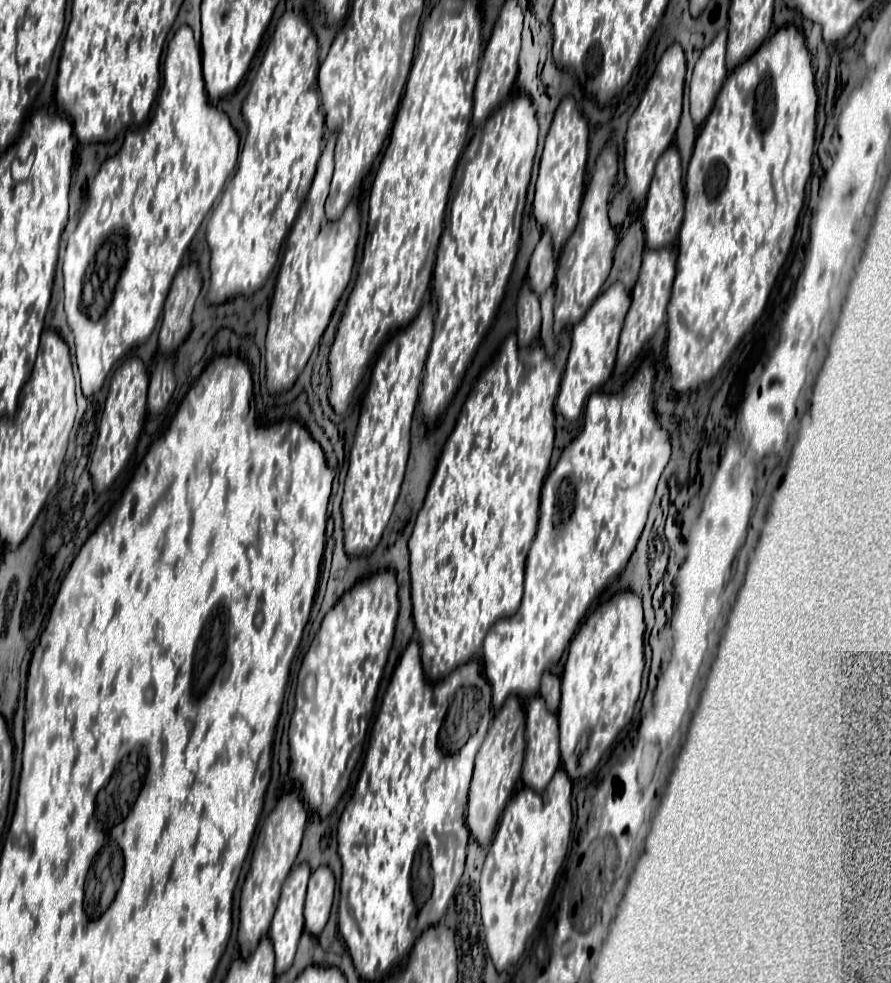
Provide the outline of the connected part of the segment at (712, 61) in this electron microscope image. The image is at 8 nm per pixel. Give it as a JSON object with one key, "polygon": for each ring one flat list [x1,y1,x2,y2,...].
{"polygon":[[726,29,702,51,690,81,690,115,696,125,702,125,716,101,716,95,728,75,726,63]]}

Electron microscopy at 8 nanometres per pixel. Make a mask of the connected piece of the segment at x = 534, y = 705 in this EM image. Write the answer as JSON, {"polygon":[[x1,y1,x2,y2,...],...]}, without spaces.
{"polygon":[[534,697,528,703,526,709,526,757,522,767,522,781,534,789,536,793,542,793,556,773,560,769,560,747,556,749,558,741,558,717,546,709,546,703,542,697]]}

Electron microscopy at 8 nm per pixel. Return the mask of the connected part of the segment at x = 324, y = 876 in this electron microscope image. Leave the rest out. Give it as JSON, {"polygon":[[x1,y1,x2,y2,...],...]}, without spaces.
{"polygon":[[322,865,316,871,312,871,308,895,306,895,304,921,306,921,306,931,314,937,318,937,328,923,332,901,334,901,334,887,336,881,330,867]]}

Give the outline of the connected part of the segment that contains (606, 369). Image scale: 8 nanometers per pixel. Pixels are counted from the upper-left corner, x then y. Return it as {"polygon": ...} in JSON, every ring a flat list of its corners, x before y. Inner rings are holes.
{"polygon":[[614,283,608,291,604,291,592,303,592,307,584,315,584,319,578,325,574,325,572,347,570,347,570,355,568,355,568,361,566,361,558,401,556,401,564,419,576,421,582,415,590,393,596,387,600,387,602,383,606,383,608,377,612,375,614,361,616,361,616,349,618,349,618,337,620,337,622,323,624,323,624,317,628,313,628,307,630,307,628,291,624,289,622,283]]}

